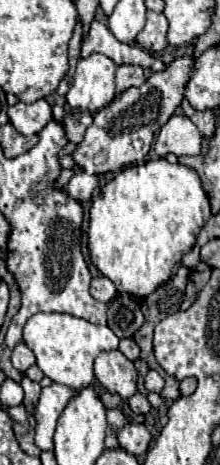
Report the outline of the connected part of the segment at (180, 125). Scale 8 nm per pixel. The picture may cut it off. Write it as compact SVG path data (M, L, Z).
M175 114L161 128L153 150L159 156L165 156L169 152L175 156L195 156L201 152L201 140L203 138L191 120L185 114Z

